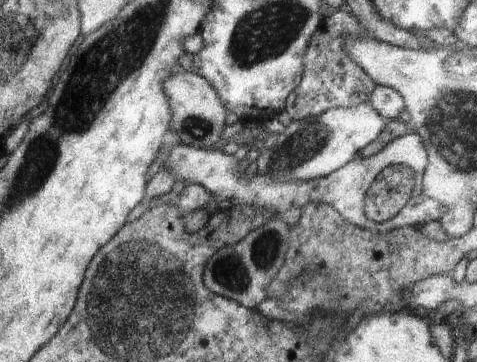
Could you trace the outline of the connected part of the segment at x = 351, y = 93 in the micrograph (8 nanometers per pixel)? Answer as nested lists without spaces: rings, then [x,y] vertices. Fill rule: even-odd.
[[[341,7],[331,10],[323,21],[324,26],[319,26],[320,34],[312,38],[312,46],[308,45],[307,52],[304,53],[300,90],[296,90],[296,94],[287,100],[286,112],[292,121],[318,117],[328,109],[368,103],[376,88],[374,79],[351,57],[351,51],[347,49],[348,39],[354,42],[369,38],[359,19],[346,7]]]

